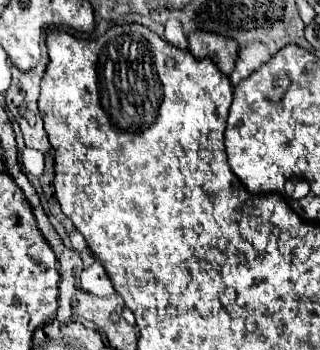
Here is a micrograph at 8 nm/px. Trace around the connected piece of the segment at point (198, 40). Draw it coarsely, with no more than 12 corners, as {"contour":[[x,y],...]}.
{"contour":[[202,30],[188,36],[196,58],[210,56],[224,74],[238,56],[236,40]]}

